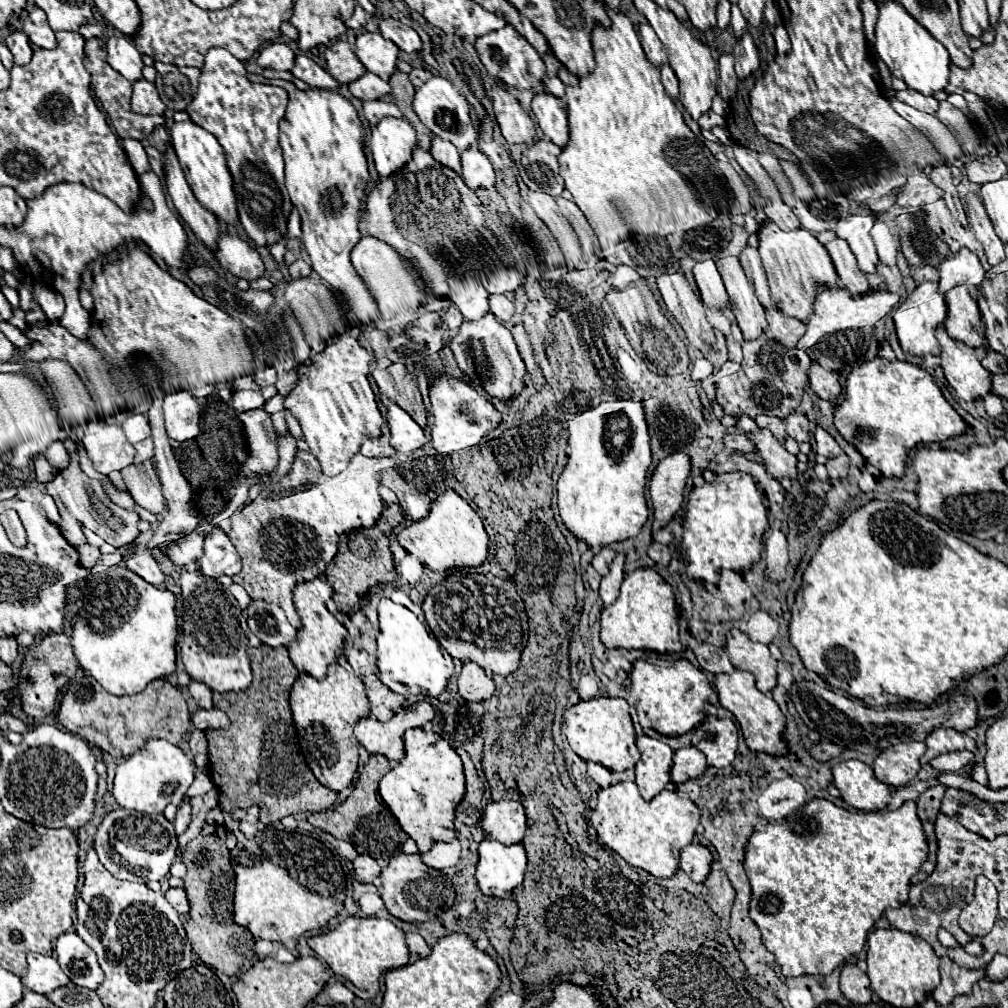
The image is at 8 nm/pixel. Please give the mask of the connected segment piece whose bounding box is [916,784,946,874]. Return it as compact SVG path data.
M938 784L938 786L932 786L928 788L926 792L920 794L916 806L918 806L918 818L924 826L924 832L926 832L926 842L928 842L928 860L922 864L922 870L926 874L930 874L936 866L936 836L934 836L934 820L936 820L936 814L940 810L940 802L942 802L942 796L946 792L946 786Z

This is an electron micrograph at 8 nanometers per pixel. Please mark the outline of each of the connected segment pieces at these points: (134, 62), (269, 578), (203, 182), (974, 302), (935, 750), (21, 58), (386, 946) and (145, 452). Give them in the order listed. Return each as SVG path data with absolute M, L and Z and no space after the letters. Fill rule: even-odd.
M126 36L108 38L106 50L108 50L108 64L116 72L120 72L130 82L136 82L142 78L142 68L144 68L142 56Z
M298 450L290 470L316 472L312 484L308 484L310 488L282 494L280 478L276 484L266 486L262 494L252 500L244 510L230 516L232 532L228 536L242 558L240 578L244 580L242 586L246 588L248 596L252 600L278 604L286 612L290 624L300 630L300 618L290 596L292 586L296 586L300 578L312 580L324 574L328 562L338 552L338 538L344 532L352 528L370 528L380 518L384 510L382 498L378 494L380 474L394 464L396 462L392 458L366 458L362 454L356 454L344 472L336 476L324 476L320 472L316 456Z
M176 122L170 128L170 140L176 150L176 156L180 160L180 166L184 170L184 176L196 196L196 200L212 212L218 220L226 224L236 224L238 222L238 204L236 204L236 194L232 188L232 176L226 166L226 156L224 148L218 144L218 140L206 132L204 128L196 126L194 122Z
M956 286L946 292L948 316L944 320L946 334L964 342L970 348L984 348L984 324L978 308L978 288L976 286Z
M936 728L926 740L926 752L920 758L922 764L930 762L932 758L946 754L946 752L954 752L954 750L970 750L976 752L976 742L964 734L964 732L956 732L956 730L944 730L944 728Z
M12 32L6 38L6 46L14 54L14 64L28 64L30 62L32 48L30 48L30 40L24 32Z
M348 916L342 924L338 924L338 928L320 936L312 936L308 940L308 946L320 958L324 958L334 970L336 978L360 998L370 998L378 994L382 972L408 964L408 946L404 940L404 932L390 920L382 918Z
M150 438L136 442L134 448L136 448L136 458L134 458L136 464L140 464L144 460L150 460L154 456L154 446L152 446L152 440Z

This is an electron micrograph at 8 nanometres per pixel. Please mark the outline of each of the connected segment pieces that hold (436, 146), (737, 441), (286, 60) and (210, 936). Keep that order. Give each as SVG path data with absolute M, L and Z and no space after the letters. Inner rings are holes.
M432 138L432 148L430 148L430 154L444 166L460 172L460 154L456 150L456 146L448 140L442 140L442 138Z
M728 434L724 438L724 446L732 448L736 452L742 452L742 454L754 452L754 442L748 440L748 436L744 436L744 434Z
M274 42L274 44L268 44L260 52L258 64L262 68L272 68L272 70L292 70L294 58L296 58L296 54L292 52L290 46L282 44L282 42Z
M204 824L202 832L192 840L192 846L188 846L188 854L184 854L184 862L190 870L184 878L184 890L190 900L190 914L184 926L186 926L186 936L192 944L192 950L200 956L200 960L206 966L220 970L228 976L236 976L244 960L254 958L254 936L234 922L232 898L234 898L236 874L230 864L228 848L224 844L226 834L228 832L224 826ZM200 850L210 850L212 854L216 854L216 858L212 858L212 862L208 862L206 868L196 868L196 864L192 862L192 858L196 858Z

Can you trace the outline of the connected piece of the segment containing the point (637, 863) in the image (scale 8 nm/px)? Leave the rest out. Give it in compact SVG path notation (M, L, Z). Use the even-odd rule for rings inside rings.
M618 782L598 792L590 822L596 828L598 838L630 866L642 868L656 878L672 878L678 870L680 850L694 840L700 824L700 808L690 798L672 790L662 790L646 802L634 782Z

